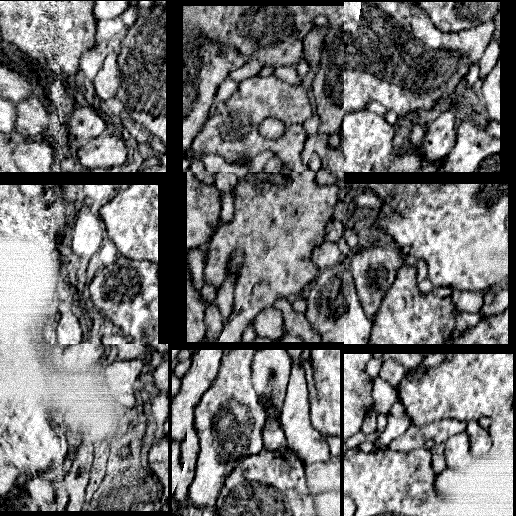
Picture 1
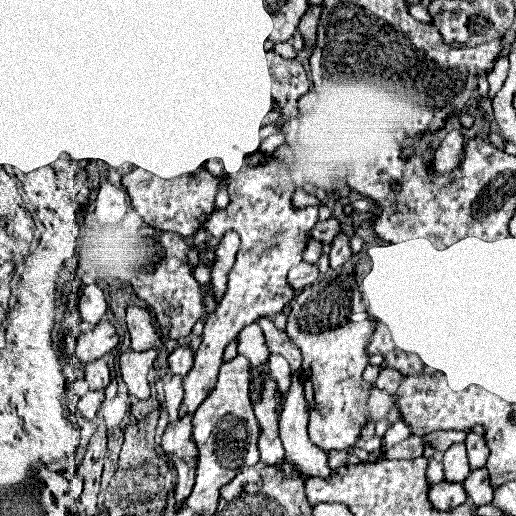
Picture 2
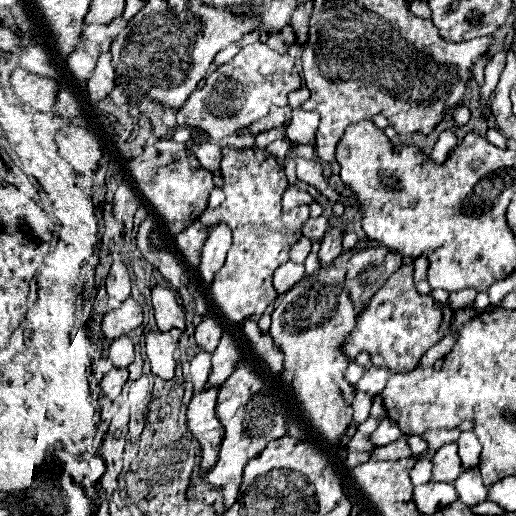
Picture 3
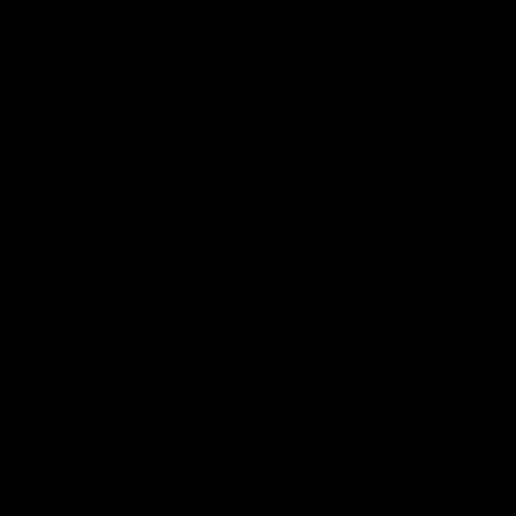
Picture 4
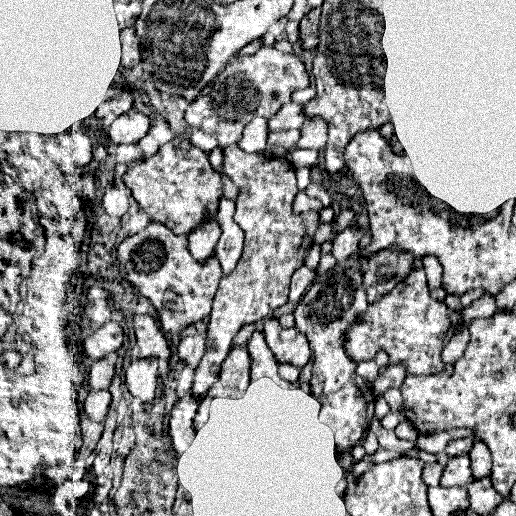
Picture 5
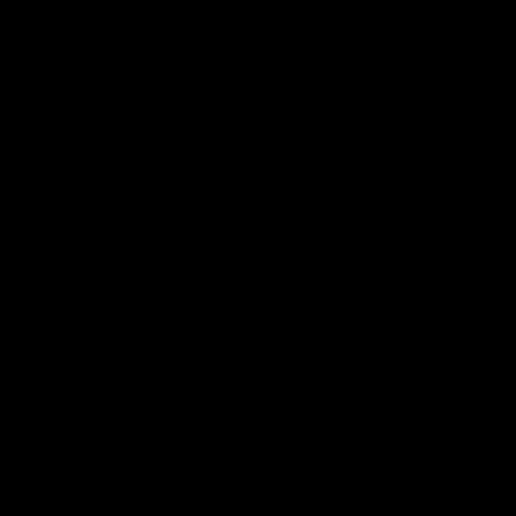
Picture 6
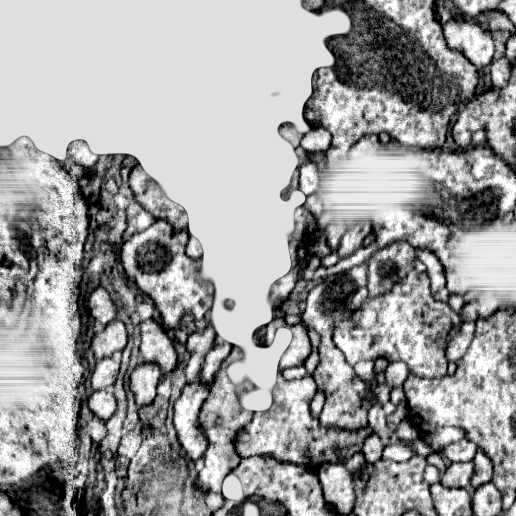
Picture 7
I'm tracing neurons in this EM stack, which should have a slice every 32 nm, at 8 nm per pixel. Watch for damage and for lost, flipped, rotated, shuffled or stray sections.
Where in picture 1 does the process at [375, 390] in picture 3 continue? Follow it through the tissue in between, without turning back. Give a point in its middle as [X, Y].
[392, 372]

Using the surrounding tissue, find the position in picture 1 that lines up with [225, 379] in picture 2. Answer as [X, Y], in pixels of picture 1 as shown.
[228, 367]

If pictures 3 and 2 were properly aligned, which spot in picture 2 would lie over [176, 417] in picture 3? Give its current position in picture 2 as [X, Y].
[154, 439]

